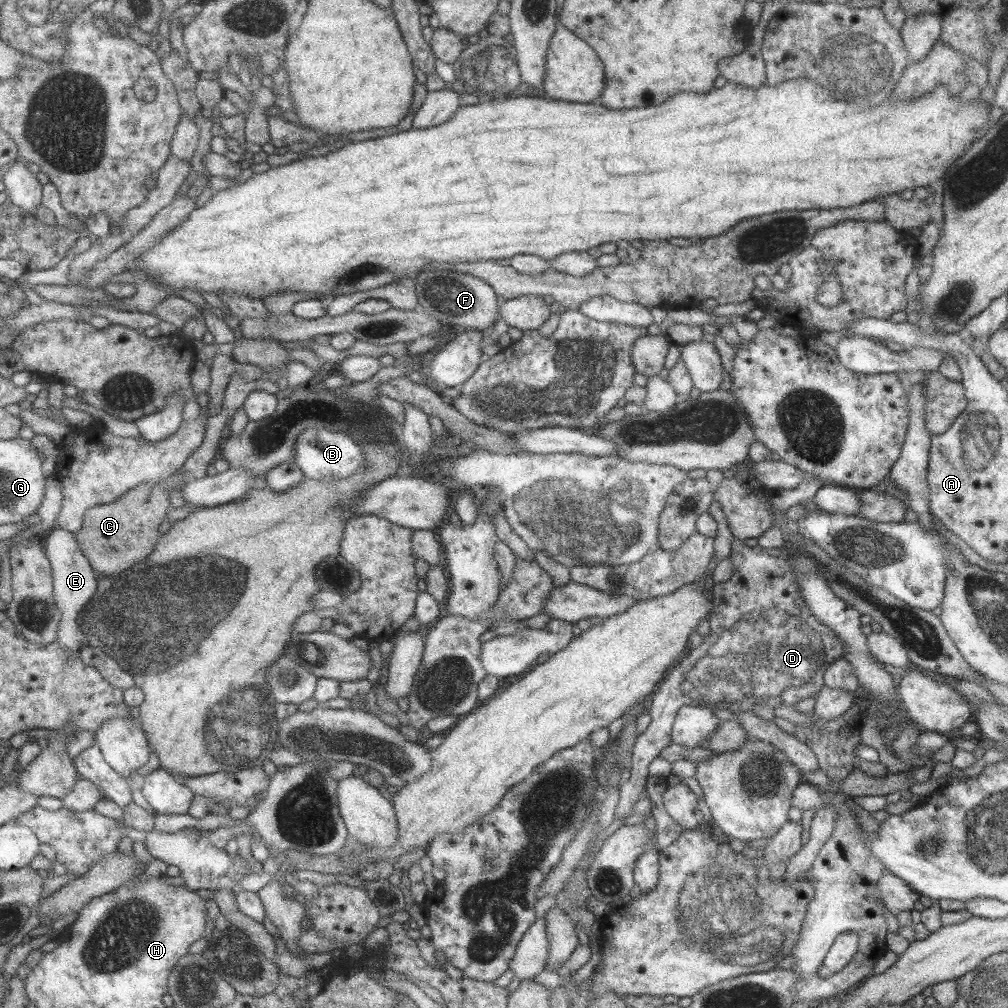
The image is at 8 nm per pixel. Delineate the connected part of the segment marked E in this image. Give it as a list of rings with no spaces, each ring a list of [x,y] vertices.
[[[55,527],[46,538],[46,553],[52,564],[54,576],[54,593],[62,612],[62,621],[59,629],[59,639],[63,648],[68,651],[81,651],[88,644],[87,635],[80,629],[79,617],[91,597],[98,591],[98,572],[93,568],[90,560],[81,550],[76,534]]]

